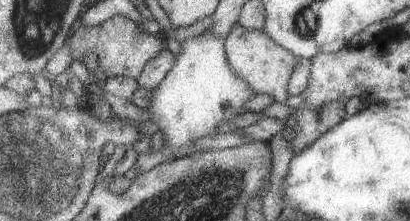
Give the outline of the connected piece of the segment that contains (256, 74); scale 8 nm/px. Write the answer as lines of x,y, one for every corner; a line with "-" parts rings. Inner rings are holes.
237,23
226,37
226,52
234,70
250,83
252,90
257,94
266,93
275,102
287,105
290,97
288,85
298,60
292,51
276,42
265,29
249,29
245,24

